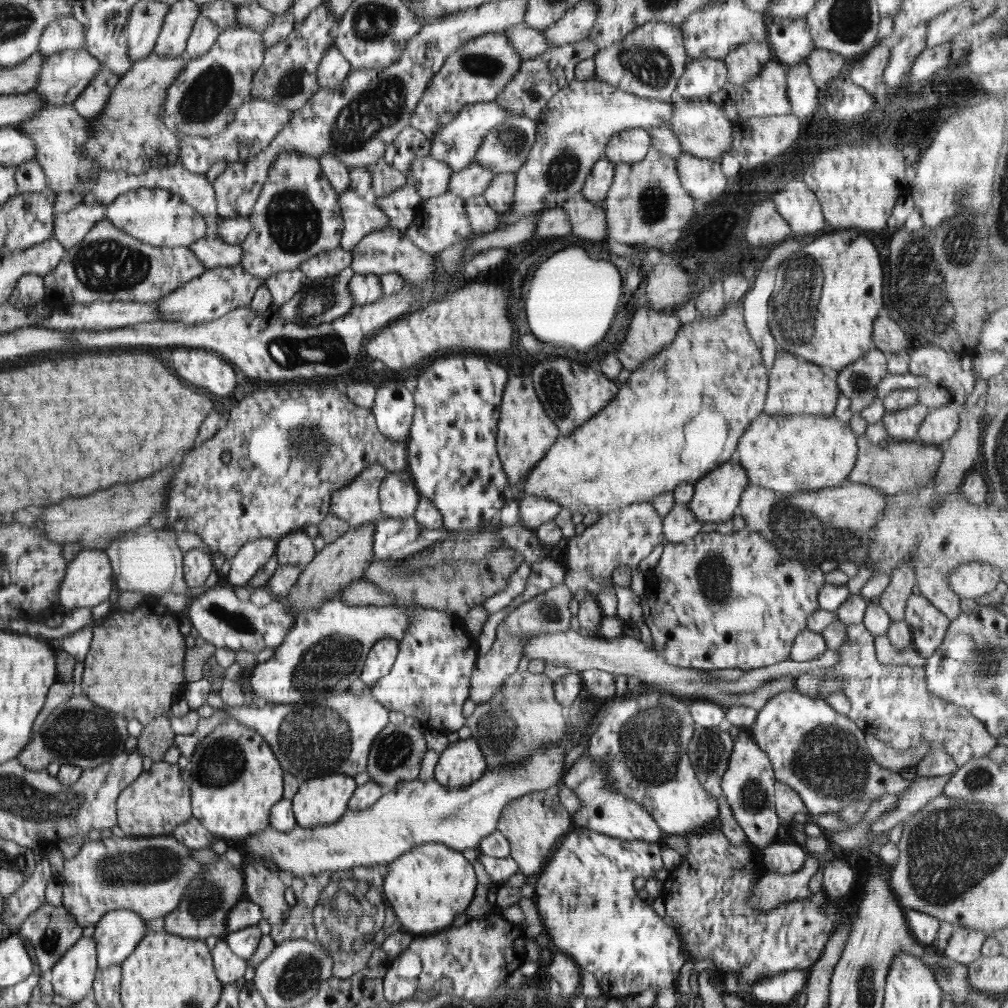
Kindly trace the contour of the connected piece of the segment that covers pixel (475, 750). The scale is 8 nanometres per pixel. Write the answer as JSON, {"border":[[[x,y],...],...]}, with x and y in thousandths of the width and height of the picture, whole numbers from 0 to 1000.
{"border":[[[455,733],[445,737],[435,751],[431,773],[446,784],[466,780],[483,764],[475,738],[469,733]]]}

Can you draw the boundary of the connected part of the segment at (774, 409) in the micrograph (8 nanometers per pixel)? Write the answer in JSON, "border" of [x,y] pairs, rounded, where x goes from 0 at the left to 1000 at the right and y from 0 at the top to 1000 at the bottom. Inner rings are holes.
{"border":[[[771,348],[770,358],[763,371],[762,391],[757,407],[760,412],[814,412],[826,414],[831,398],[832,385],[830,379],[815,369],[815,364],[801,359],[782,348]]]}

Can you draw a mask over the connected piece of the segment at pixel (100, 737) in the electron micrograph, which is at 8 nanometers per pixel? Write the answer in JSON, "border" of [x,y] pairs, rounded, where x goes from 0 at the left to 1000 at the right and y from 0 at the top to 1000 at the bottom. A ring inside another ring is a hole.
{"border":[[[73,690],[67,696],[62,696],[58,702],[55,702],[49,708],[46,715],[40,720],[40,725],[36,727],[34,734],[22,742],[16,753],[22,760],[28,761],[33,765],[44,765],[48,758],[54,755],[60,759],[78,760],[82,764],[92,763],[125,746],[123,737],[129,730],[125,724],[126,716],[127,713],[120,708],[101,704],[99,700],[89,696],[85,690]]]}

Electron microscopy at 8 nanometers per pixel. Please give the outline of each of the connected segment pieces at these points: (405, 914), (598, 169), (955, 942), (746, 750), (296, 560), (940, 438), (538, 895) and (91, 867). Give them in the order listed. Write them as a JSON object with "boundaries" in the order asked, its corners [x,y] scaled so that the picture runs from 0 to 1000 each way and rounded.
{"boundaries":[[[[422,836],[385,857],[385,866],[379,877],[380,890],[397,911],[395,915],[417,928],[438,925],[461,912],[461,904],[470,891],[472,871],[469,857],[456,844],[437,836]]],[[[600,156],[590,160],[576,188],[581,198],[591,203],[597,203],[603,188],[607,184],[607,178],[609,178],[610,164],[610,162],[605,161],[605,158]]],[[[958,920],[947,921],[939,938],[937,939],[937,948],[959,957],[973,949],[972,941],[978,933],[974,924],[966,924]]],[[[735,722],[727,737],[723,759],[715,774],[715,783],[742,834],[754,842],[767,837],[773,820],[774,813],[769,803],[770,777],[762,749],[749,737],[742,722]]],[[[302,526],[289,528],[281,532],[275,539],[274,552],[278,561],[306,562],[314,549],[310,534]]],[[[941,400],[937,404],[925,406],[911,427],[913,439],[937,443],[951,427],[951,419],[951,405],[946,401]]],[[[578,821],[576,823],[569,823],[564,825],[553,840],[551,847],[547,853],[542,857],[539,864],[536,866],[536,871],[532,875],[530,894],[534,900],[534,906],[540,919],[540,923],[546,928],[547,938],[552,938],[553,943],[564,947],[572,956],[573,959],[583,962],[589,966],[589,970],[593,973],[597,987],[603,990],[612,991],[630,988],[643,981],[652,984],[661,982],[672,982],[671,971],[675,966],[675,960],[684,952],[678,940],[676,931],[673,924],[669,920],[661,918],[659,911],[651,907],[648,899],[643,899],[641,893],[634,891],[632,884],[628,879],[628,874],[632,870],[639,870],[642,873],[650,870],[651,867],[659,861],[659,854],[657,854],[657,836],[643,836],[640,834],[621,834],[616,831],[606,830],[600,827],[595,827],[590,823]]],[[[169,829],[157,830],[108,830],[91,834],[85,833],[73,851],[63,853],[63,864],[56,870],[62,878],[63,901],[73,909],[81,921],[94,920],[100,911],[111,903],[131,903],[145,915],[162,911],[180,898],[185,880],[198,866],[200,857],[188,849],[189,843]]]]}

